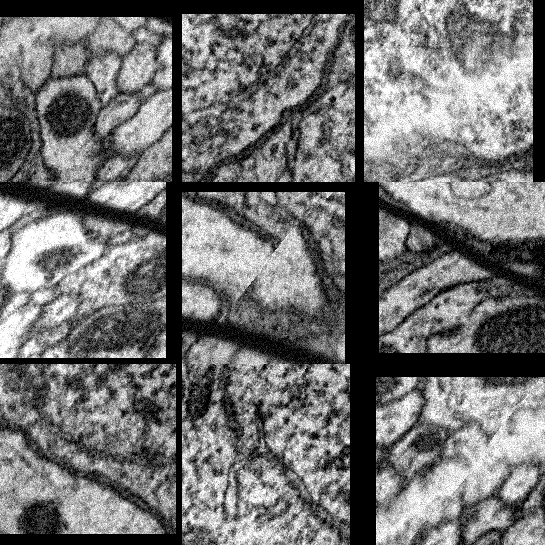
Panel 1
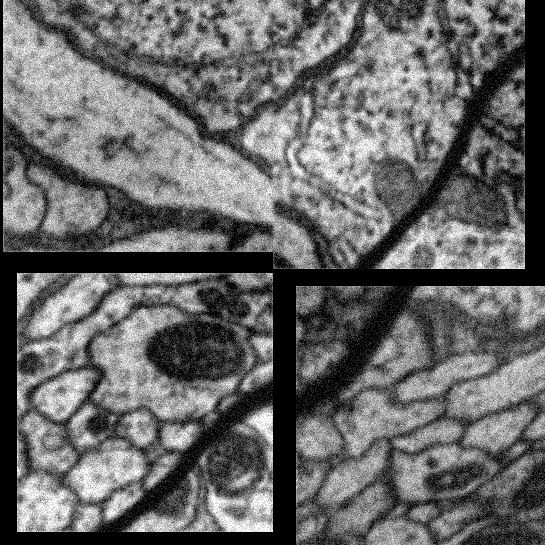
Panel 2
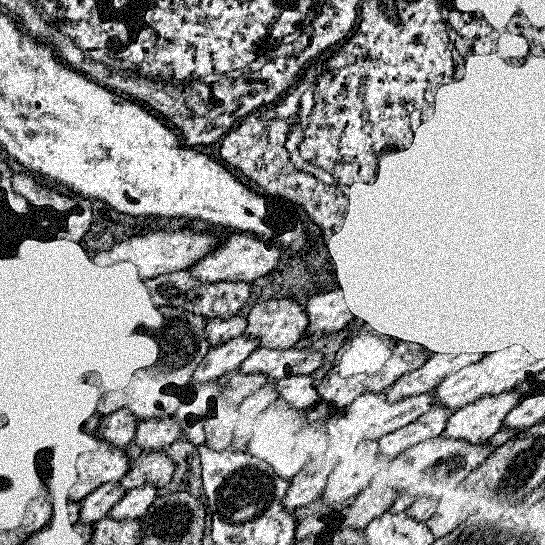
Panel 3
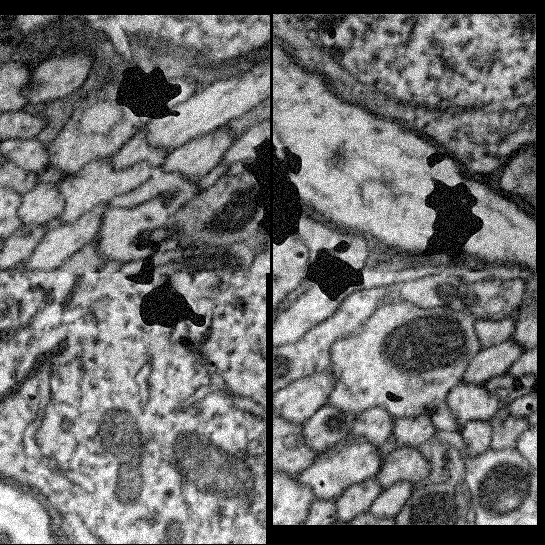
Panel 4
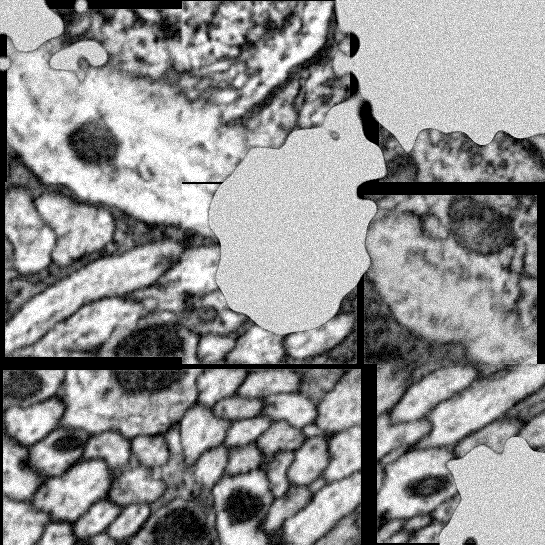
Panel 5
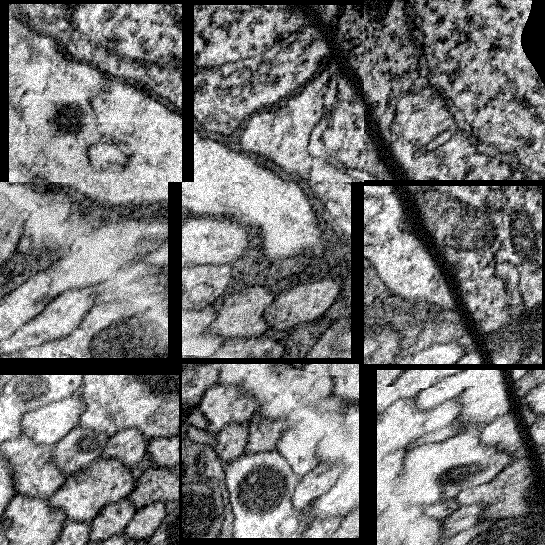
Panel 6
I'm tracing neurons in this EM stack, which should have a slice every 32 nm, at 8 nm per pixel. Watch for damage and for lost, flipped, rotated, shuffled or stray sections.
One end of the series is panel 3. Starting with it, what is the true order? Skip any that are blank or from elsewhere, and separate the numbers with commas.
3, 2, 4, 6, 1, 5

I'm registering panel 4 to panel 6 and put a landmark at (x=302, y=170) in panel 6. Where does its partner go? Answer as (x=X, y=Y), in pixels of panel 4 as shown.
(x=18, y=469)

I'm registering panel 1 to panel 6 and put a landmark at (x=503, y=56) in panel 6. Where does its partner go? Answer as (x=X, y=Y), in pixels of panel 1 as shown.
(x=340, y=424)

